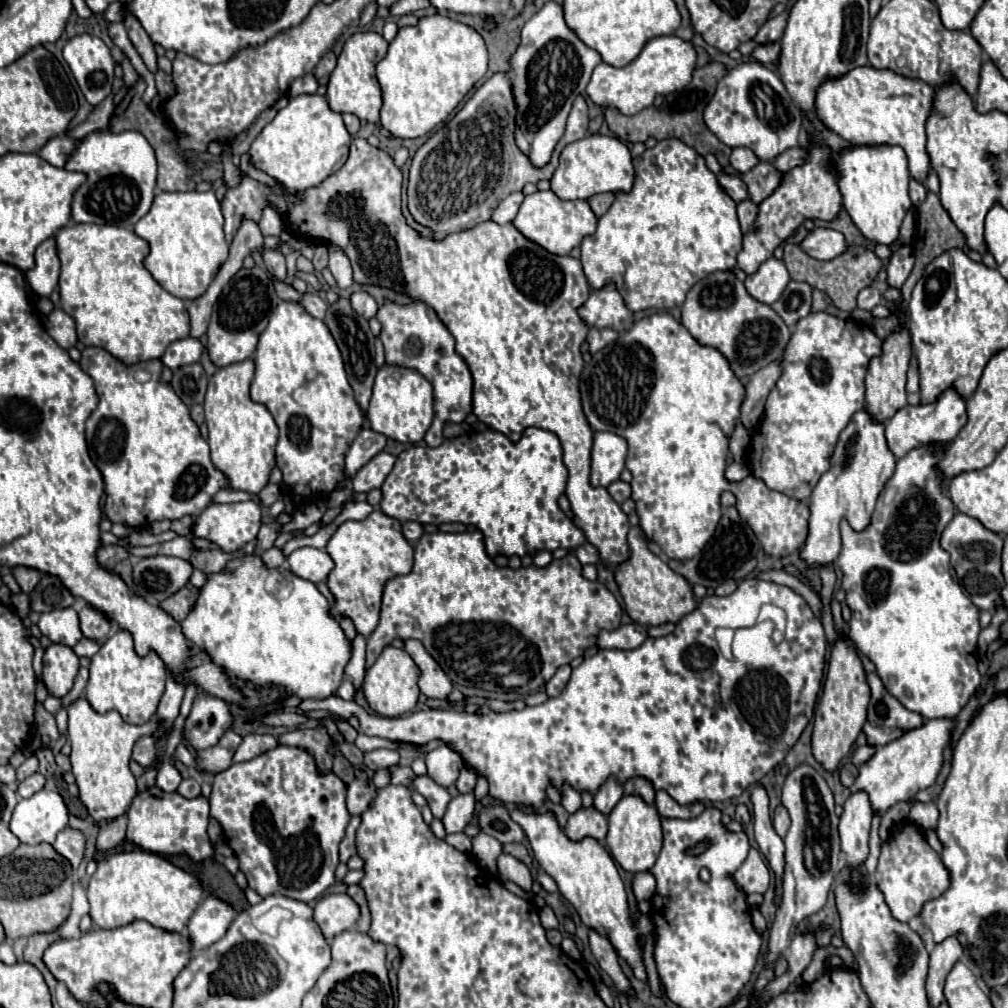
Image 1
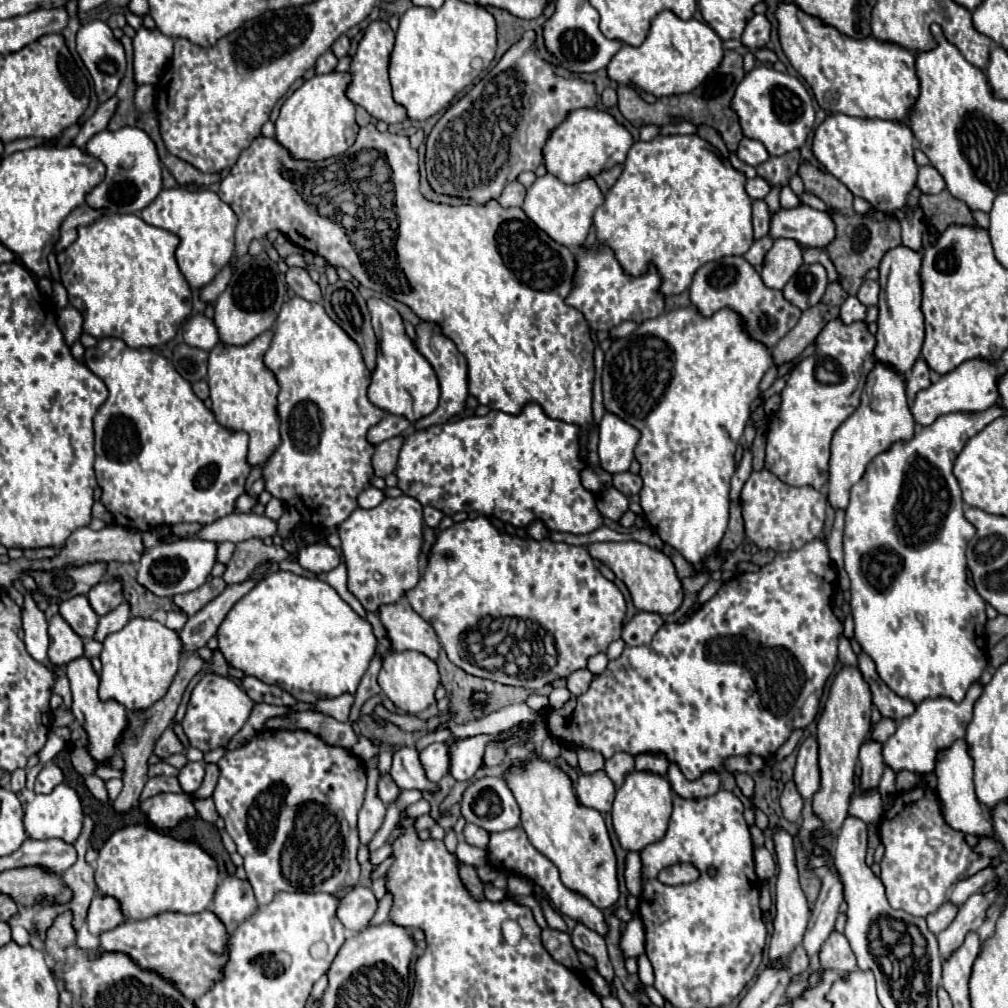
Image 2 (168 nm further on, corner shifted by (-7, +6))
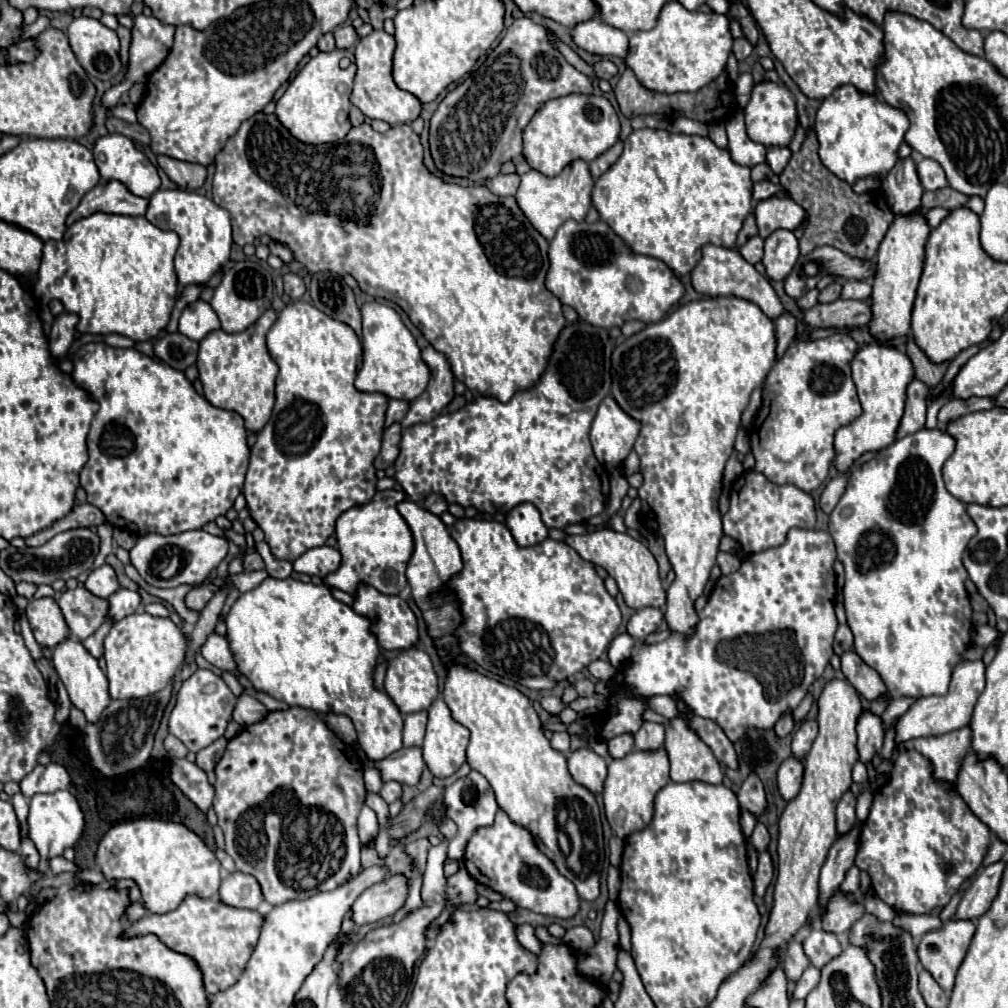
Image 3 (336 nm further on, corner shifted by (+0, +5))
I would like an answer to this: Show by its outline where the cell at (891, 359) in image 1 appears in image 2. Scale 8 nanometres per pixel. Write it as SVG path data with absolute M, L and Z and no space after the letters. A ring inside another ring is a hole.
M898 245L896 249L890 249L882 257L882 263L878 267L880 301L878 301L878 331L876 331L874 357L882 363L894 365L900 375L906 375L912 369L912 365L920 357L920 349L924 343L924 315L920 311L920 301L922 301L920 265L922 265L922 251Z

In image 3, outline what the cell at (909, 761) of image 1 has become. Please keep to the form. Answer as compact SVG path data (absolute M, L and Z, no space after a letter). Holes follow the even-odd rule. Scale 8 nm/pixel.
M961 662L953 670L949 692L943 696L927 696L917 698L911 708L897 720L895 724L895 744L903 744L913 738L923 736L939 736L947 734L951 730L959 730L969 724L969 714L973 712L973 706L979 698L979 694L985 688L985 666L983 662Z

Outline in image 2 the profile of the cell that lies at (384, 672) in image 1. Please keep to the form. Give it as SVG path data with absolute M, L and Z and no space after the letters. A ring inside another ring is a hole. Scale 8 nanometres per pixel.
M402 651L402 653L390 653L384 659L378 675L378 683L384 695L390 697L398 709L406 711L408 715L416 715L436 701L434 693L440 685L440 673L438 673L438 665L430 657L424 657L424 653Z

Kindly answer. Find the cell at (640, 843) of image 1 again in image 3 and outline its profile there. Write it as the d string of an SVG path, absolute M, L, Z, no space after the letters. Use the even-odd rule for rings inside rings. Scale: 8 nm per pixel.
M633 750L621 760L613 760L609 764L609 774L605 780L605 792L603 792L603 804L605 804L605 816L615 832L617 838L627 838L633 832L643 830L653 820L653 800L655 794L669 784L669 760L665 750L655 752L641 752Z

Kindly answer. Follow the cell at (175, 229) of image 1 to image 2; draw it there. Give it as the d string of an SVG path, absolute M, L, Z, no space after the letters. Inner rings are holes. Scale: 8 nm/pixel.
M162 189L160 195L142 209L142 219L154 227L166 229L180 237L176 249L176 259L182 275L190 287L204 287L220 273L224 265L232 259L234 251L234 231L236 231L236 213L208 189L188 191L188 189Z

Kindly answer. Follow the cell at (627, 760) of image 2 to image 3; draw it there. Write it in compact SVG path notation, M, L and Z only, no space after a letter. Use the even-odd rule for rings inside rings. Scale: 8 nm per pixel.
M623 734L621 738L613 738L607 742L607 750L611 758L623 758L633 750L633 736L631 734Z

